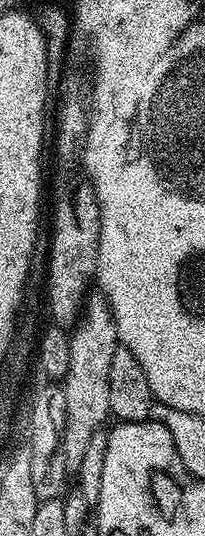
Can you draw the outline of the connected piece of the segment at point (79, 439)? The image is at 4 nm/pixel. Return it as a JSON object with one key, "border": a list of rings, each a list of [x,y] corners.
{"border":[[[88,294],[83,305],[83,313],[70,332],[69,373],[63,376],[61,386],[65,393],[65,429],[63,430],[63,452],[68,472],[78,472],[81,457],[93,433],[97,433],[109,419],[109,364],[119,346],[119,334],[115,328],[115,318],[106,295]]]}

